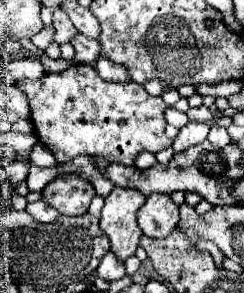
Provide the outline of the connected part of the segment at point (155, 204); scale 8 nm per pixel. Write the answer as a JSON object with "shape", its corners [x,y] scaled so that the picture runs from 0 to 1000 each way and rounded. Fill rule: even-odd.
{"shape":[[[623,662],[566,717],[566,765],[598,805],[680,812],[738,758],[730,703],[689,662]]]}

